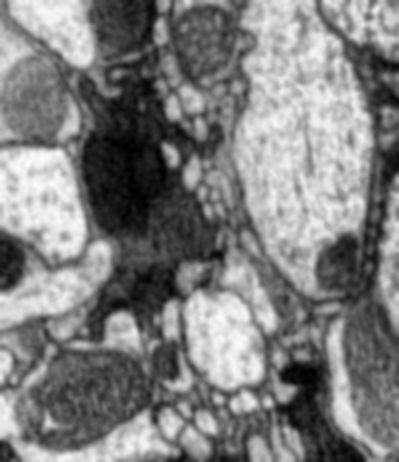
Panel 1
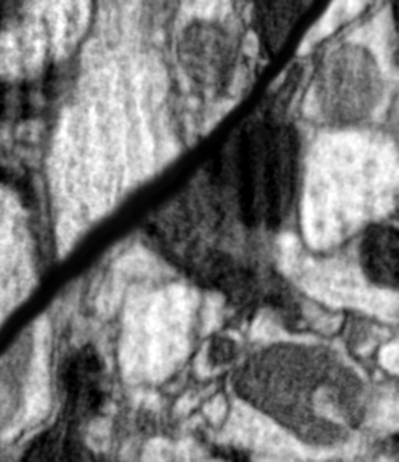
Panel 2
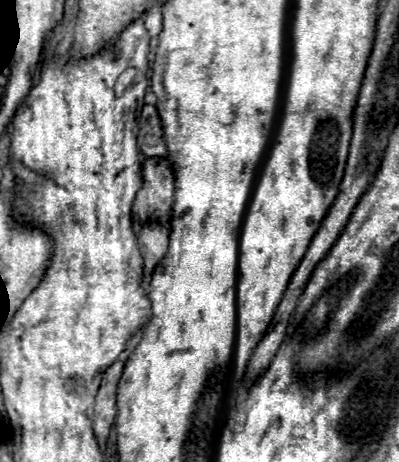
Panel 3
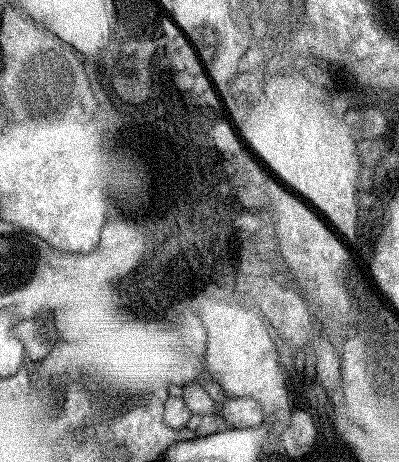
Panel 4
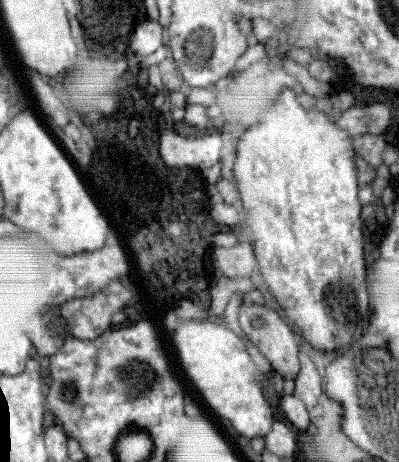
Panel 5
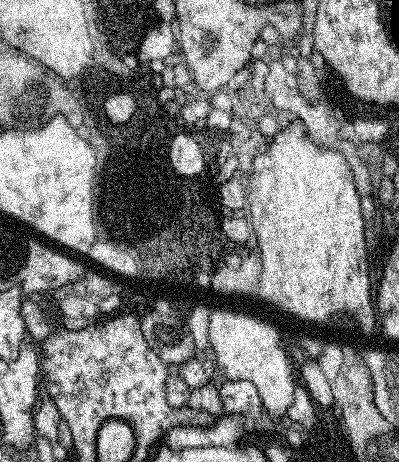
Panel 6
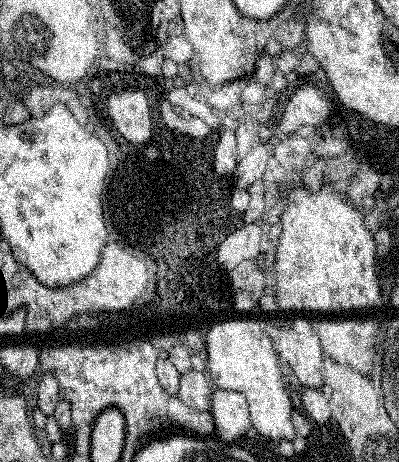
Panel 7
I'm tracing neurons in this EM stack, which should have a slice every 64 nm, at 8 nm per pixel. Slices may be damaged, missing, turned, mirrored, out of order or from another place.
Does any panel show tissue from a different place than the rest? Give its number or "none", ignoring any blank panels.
3

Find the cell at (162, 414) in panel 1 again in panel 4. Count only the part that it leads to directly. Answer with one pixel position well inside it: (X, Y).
(177, 416)

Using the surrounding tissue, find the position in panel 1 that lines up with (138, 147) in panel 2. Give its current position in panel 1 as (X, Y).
(288, 122)

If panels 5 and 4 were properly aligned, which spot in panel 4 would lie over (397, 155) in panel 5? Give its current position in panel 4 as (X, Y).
(393, 159)

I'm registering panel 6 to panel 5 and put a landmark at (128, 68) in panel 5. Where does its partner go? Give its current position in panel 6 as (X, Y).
(141, 72)

